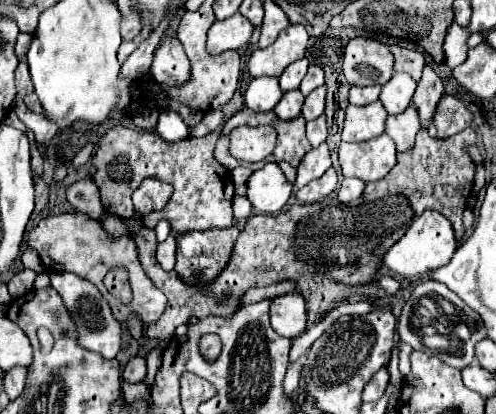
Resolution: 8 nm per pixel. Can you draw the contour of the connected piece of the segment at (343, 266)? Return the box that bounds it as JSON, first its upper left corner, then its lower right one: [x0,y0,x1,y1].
[133,129,477,339]

